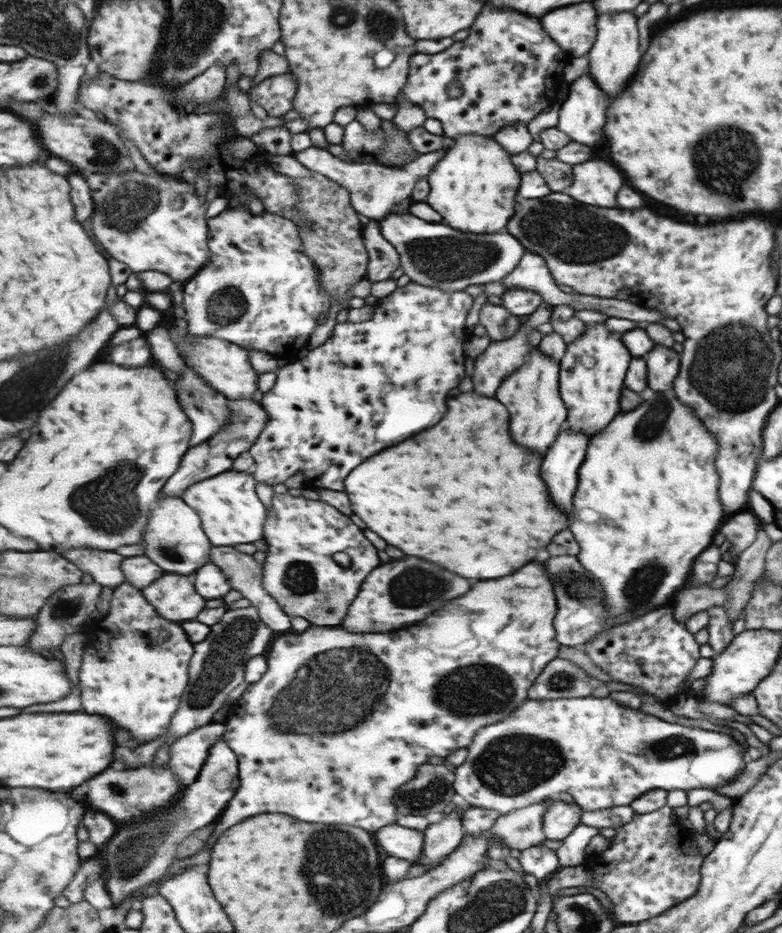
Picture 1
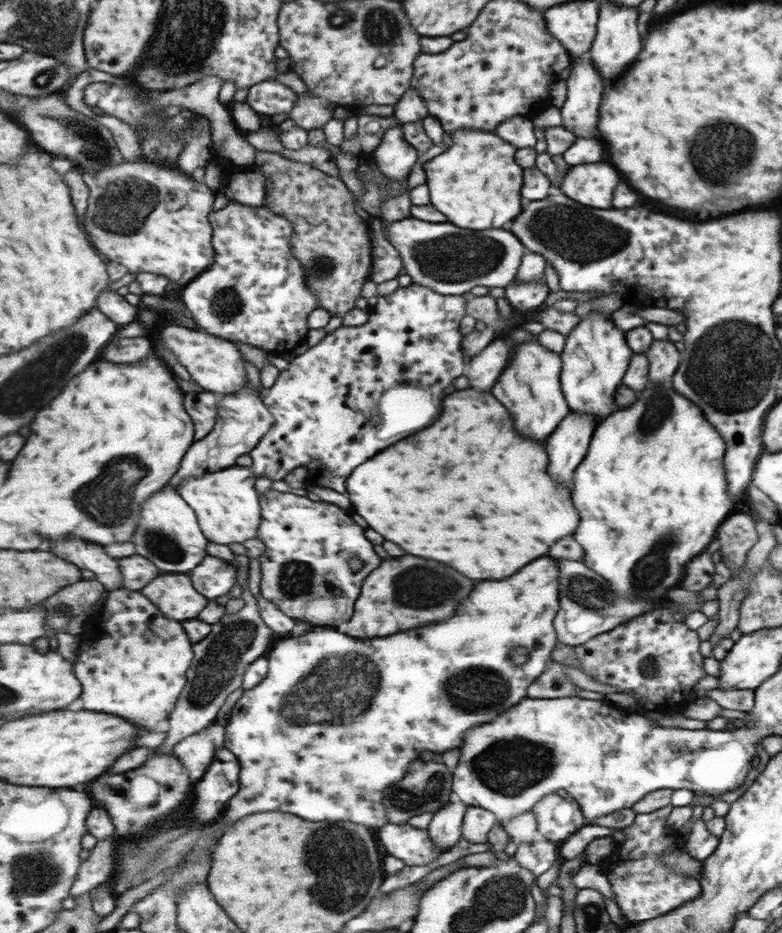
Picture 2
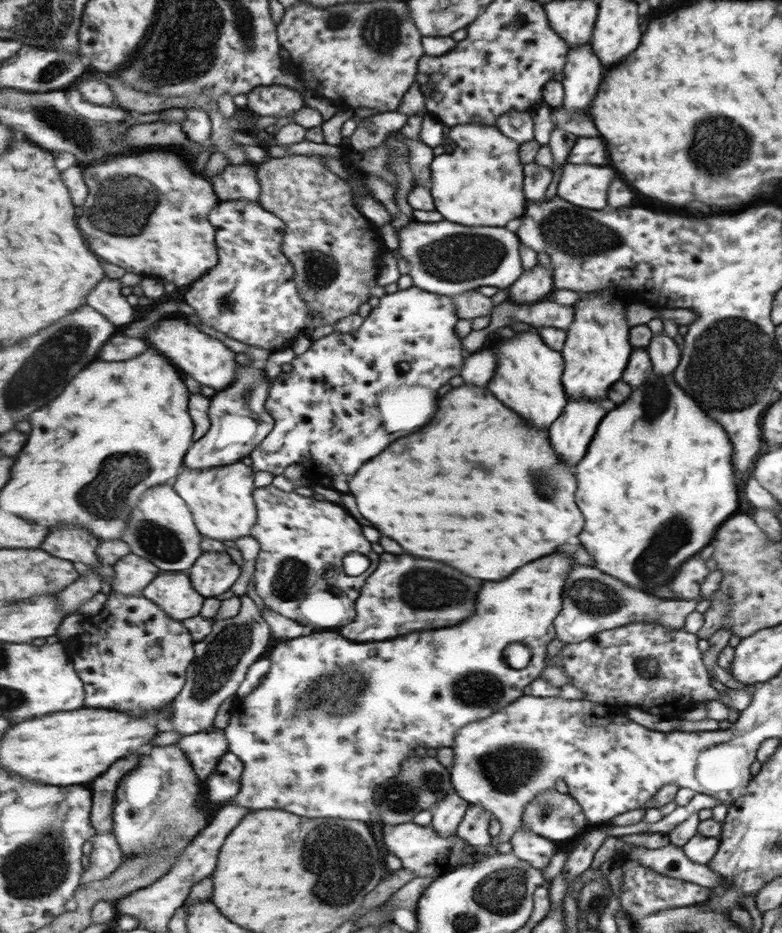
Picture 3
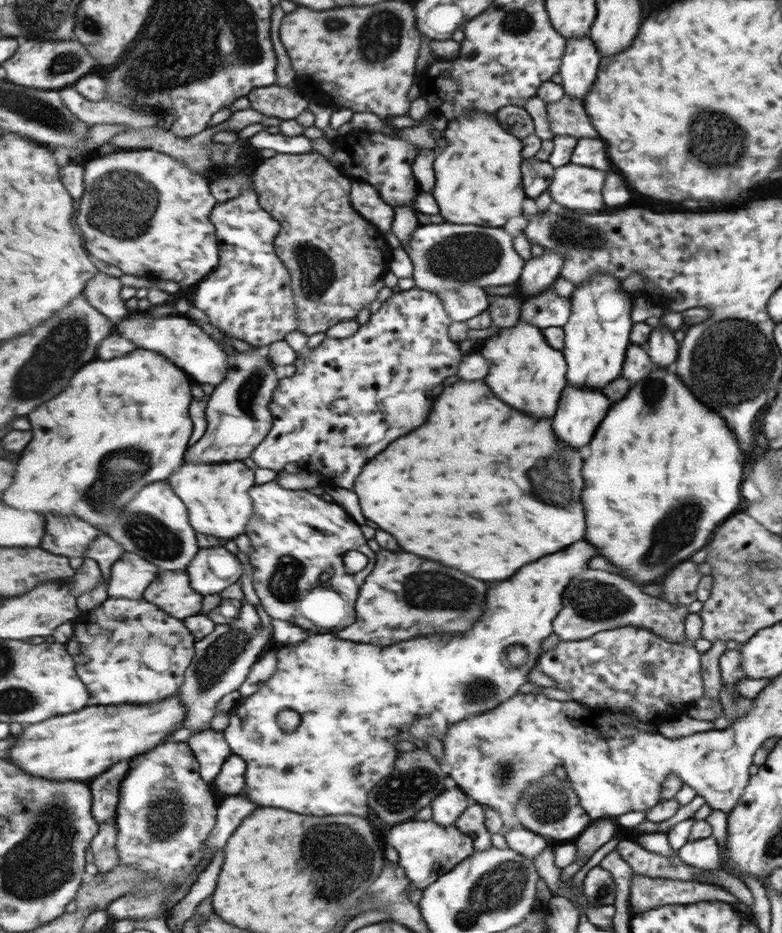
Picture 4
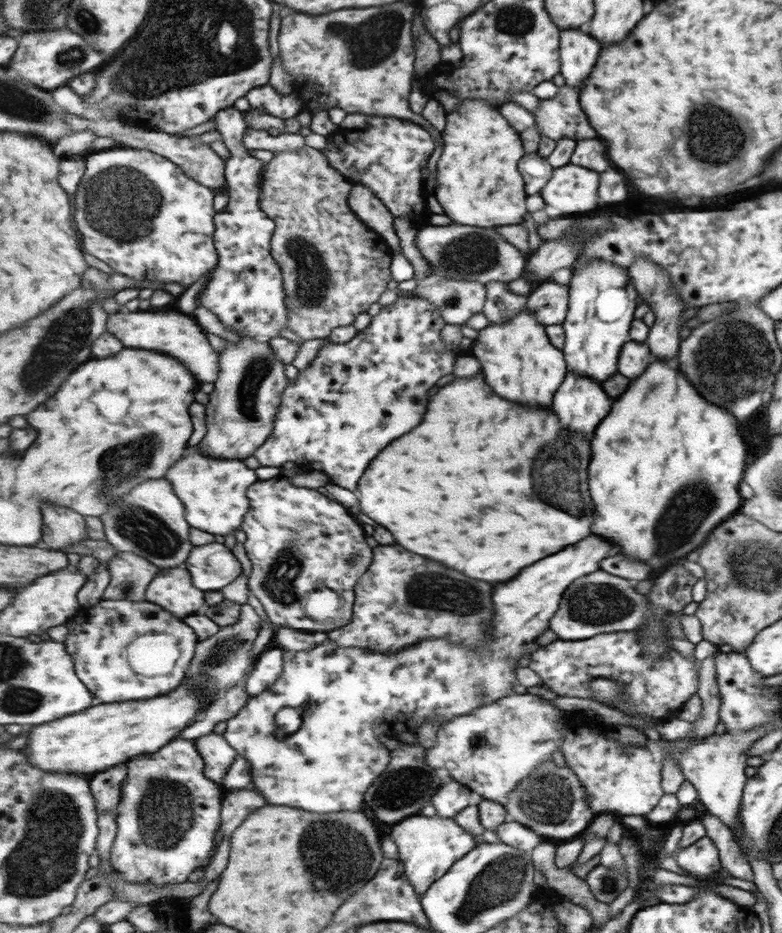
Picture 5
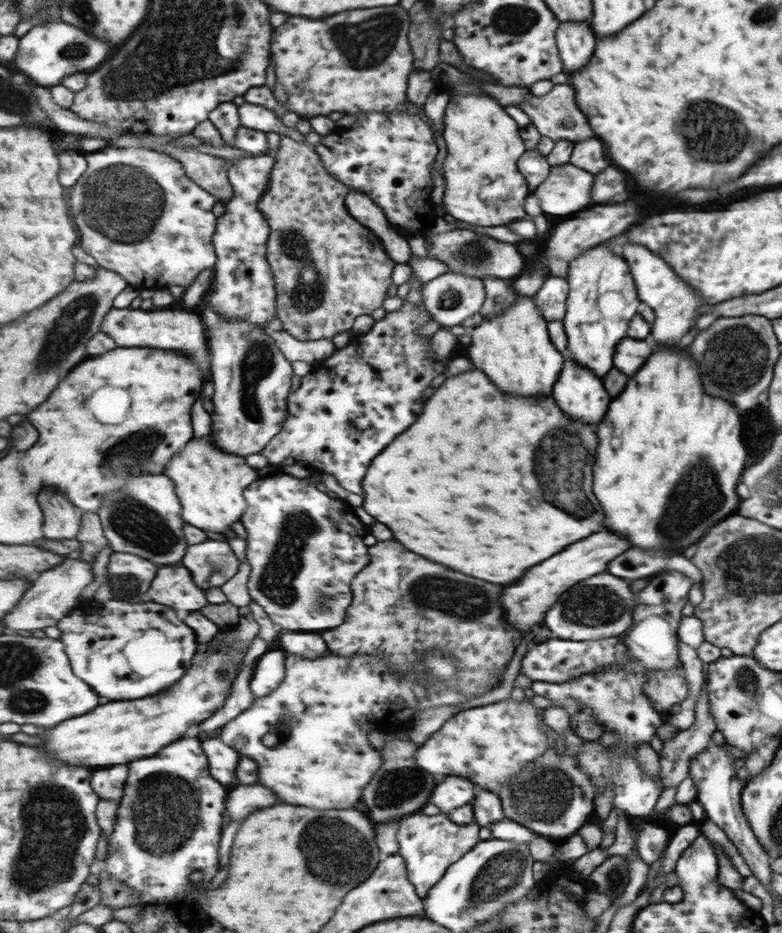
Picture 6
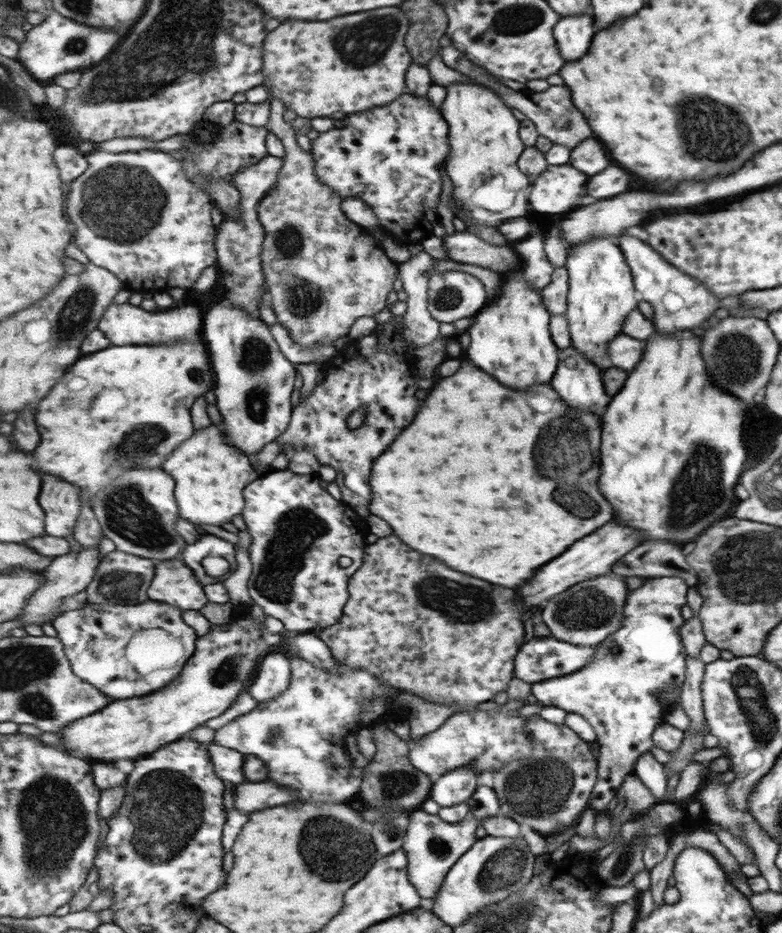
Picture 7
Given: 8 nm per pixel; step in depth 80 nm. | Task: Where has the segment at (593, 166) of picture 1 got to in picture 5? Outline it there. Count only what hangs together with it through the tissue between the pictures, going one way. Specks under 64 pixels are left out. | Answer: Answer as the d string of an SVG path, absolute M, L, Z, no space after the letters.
M567 163L555 172L544 186L540 196L549 206L563 212L587 212L597 204L597 180L599 174L581 165Z

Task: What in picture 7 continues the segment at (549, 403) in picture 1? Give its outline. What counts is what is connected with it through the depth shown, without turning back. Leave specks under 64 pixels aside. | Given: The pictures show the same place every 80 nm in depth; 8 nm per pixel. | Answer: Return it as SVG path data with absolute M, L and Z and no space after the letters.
M523 267L504 276L498 297L483 307L466 330L473 338L469 358L491 372L509 388L531 388L535 384L551 383L561 364L561 350L551 332L552 314L543 302L542 291L527 284Z

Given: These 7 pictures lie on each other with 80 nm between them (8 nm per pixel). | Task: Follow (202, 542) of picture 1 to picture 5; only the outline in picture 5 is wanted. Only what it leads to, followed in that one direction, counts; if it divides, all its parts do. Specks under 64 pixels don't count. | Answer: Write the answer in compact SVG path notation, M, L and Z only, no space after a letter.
M166 477L147 479L138 484L126 497L107 506L101 519L104 522L106 539L118 552L134 552L160 569L177 566L185 568L185 562L193 550L193 544L189 540L192 526L186 519L186 504L179 500L174 492L174 485Z

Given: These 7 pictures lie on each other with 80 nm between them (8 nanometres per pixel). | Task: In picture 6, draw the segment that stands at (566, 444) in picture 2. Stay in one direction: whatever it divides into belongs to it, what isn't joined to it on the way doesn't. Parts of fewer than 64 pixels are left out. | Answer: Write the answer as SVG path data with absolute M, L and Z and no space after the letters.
M569 350L563 352L565 364L554 386L555 398L563 404L569 416L595 424L601 420L609 406L611 396L602 384L602 379L587 367L579 364Z

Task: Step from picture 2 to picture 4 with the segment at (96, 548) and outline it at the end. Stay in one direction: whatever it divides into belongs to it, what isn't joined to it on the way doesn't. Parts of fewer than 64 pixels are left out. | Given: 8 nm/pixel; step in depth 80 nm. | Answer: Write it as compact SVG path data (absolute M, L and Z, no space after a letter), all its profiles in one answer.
M49 516L43 548L56 555L85 559L86 548L99 535L99 529L79 516Z

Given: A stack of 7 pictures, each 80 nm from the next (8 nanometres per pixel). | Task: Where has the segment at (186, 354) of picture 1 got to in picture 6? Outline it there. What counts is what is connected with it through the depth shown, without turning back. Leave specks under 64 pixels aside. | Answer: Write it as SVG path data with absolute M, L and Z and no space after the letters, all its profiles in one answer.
M113 308L103 322L103 332L107 332L119 346L147 346L147 348L167 348L181 350L199 360L208 380L212 376L212 353L208 342L207 327L199 314L191 310L161 310L161 312L145 312L131 308Z

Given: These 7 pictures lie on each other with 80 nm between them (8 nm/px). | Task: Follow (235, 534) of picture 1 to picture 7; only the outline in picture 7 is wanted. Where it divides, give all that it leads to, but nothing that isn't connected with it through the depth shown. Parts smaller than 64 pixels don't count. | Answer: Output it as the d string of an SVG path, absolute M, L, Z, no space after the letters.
M217 426L201 428L191 440L187 440L187 444L183 444L183 448L179 448L179 452L172 452L169 458L171 460L163 463L162 469L175 476L175 496L179 496L182 517L195 524L223 526L225 522L233 522L233 518L241 515L245 508L243 490L260 477L249 462L249 455L235 446L229 446Z

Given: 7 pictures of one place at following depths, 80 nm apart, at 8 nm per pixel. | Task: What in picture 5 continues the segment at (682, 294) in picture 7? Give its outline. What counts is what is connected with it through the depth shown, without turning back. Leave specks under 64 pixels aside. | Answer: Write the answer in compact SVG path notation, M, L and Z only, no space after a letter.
M649 258L635 259L626 268L629 274L631 285L638 289L639 296L645 300L645 304L649 304L649 308L655 312L655 322L649 328L649 336L647 336L647 346L651 350L651 354L657 360L667 360L677 356L677 346L679 346L679 328L681 328L681 314L683 314L683 302L677 294L677 290L671 280L667 280L667 274L659 268L658 264L651 262Z

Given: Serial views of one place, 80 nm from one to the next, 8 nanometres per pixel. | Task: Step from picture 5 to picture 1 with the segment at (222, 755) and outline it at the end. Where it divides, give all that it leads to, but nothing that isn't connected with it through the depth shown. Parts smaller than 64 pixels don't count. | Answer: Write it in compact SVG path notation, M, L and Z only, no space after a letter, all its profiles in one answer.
M220 723L207 725L182 736L169 749L169 768L180 776L183 786L193 784L210 759L211 749L226 734L226 726Z

